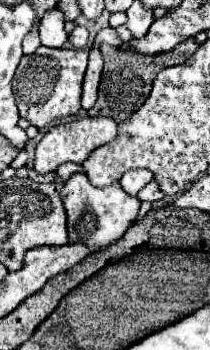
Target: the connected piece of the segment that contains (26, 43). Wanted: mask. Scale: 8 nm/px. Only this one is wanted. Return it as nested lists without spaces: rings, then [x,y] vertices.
[[[38,25],[32,27],[30,35],[26,35],[26,39],[22,41],[22,47],[24,47],[24,55],[32,55],[38,47],[40,47],[40,37],[38,37]]]

